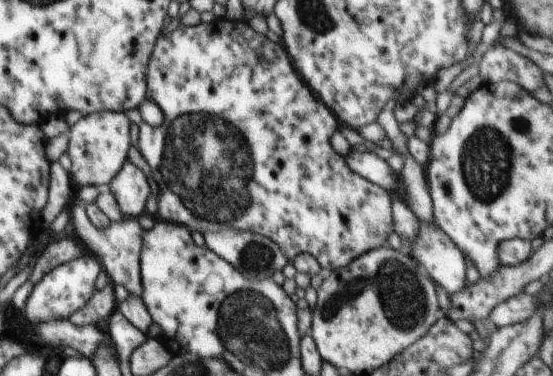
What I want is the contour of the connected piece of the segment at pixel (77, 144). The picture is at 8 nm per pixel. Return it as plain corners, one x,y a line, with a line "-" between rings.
96,112
84,115
74,126
70,126
66,152
72,162
69,173
75,189
88,186
105,188
110,184
127,160
131,147
130,125
124,112

